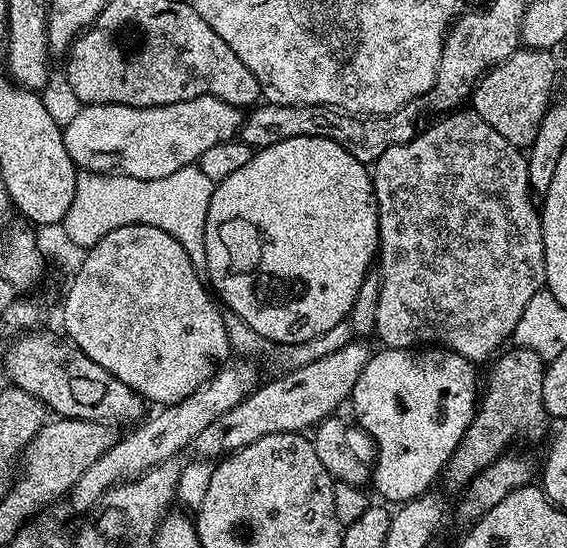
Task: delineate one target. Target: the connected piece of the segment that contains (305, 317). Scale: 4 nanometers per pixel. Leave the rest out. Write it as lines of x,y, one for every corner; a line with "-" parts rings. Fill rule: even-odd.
297,136
293,140
281,140
281,144
273,144
264,150
256,149
249,164
217,183
209,200
209,212
205,216
205,256
210,289
217,295
218,301
232,315
241,316
241,320
245,320
253,332
257,332
268,343
280,342
283,348
298,346
300,342
308,342
329,332
329,328
344,325
353,308
353,300
357,300
357,292
361,292
361,280
365,280
376,261
378,249
379,217
371,171
364,163
353,160
353,156
349,156
341,144
325,137

